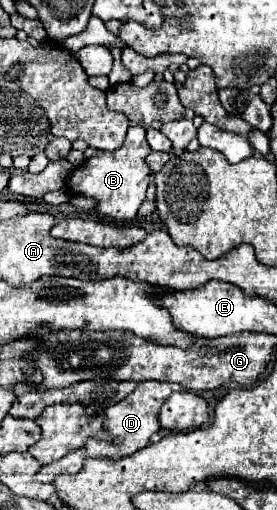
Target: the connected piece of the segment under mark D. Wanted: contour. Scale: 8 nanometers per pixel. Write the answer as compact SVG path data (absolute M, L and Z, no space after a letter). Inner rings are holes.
M156 380L140 382L138 388L136 388L128 398L124 398L122 402L106 408L106 422L104 422L104 426L108 428L110 436L114 438L112 442L88 440L88 442L84 444L84 448L80 448L80 450L64 456L62 460L56 460L56 462L52 462L52 464L48 464L48 466L42 466L42 468L36 472L34 480L46 484L46 482L52 482L52 480L54 480L56 476L60 476L60 474L76 474L76 472L82 468L82 464L84 464L86 458L122 458L122 456L130 456L130 454L134 454L136 450L148 446L150 436L160 430L158 412L160 412L160 408L162 408L162 404L168 400L168 396L174 394L174 392L182 392L182 386L180 386L180 384L172 384L172 382L156 382Z

